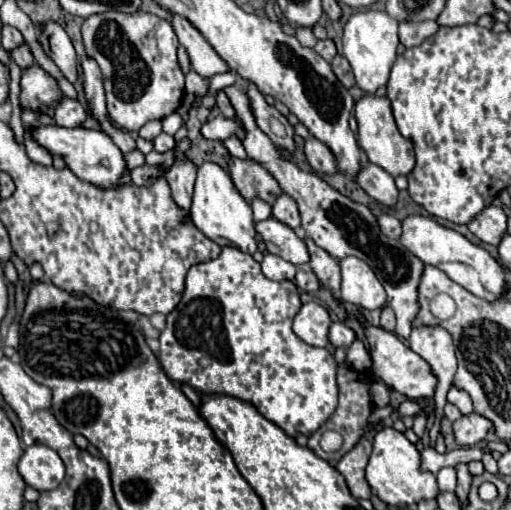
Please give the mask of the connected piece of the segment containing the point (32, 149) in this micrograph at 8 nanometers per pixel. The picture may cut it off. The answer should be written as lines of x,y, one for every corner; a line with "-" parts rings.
25,133
25,151
27,151
27,155
29,155
29,159
31,159
33,163
39,163
39,165
51,167
53,157
51,157
47,151
43,151
43,147
39,147
39,145
31,139
29,133

